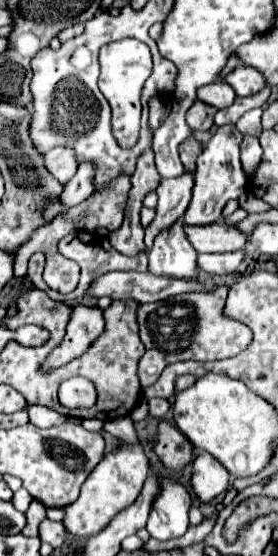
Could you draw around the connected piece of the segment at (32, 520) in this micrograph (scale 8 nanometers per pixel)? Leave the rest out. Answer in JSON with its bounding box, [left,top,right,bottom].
[23,500,45,536]

